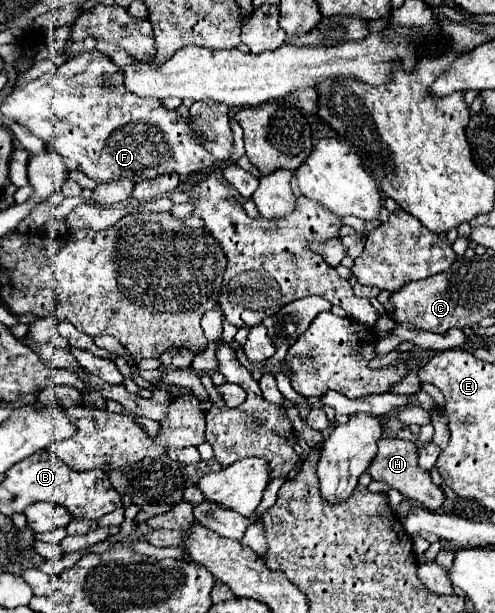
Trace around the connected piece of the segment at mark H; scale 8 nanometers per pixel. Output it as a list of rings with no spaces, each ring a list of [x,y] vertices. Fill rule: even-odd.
[[[394,437],[380,439],[378,441],[378,453],[368,467],[368,473],[374,481],[386,483],[388,487],[400,491],[404,499],[414,501],[414,503],[430,509],[430,511],[436,511],[444,503],[444,491],[432,483],[428,471],[422,471],[418,467],[418,449],[412,441],[402,441],[402,439],[394,439]]]

